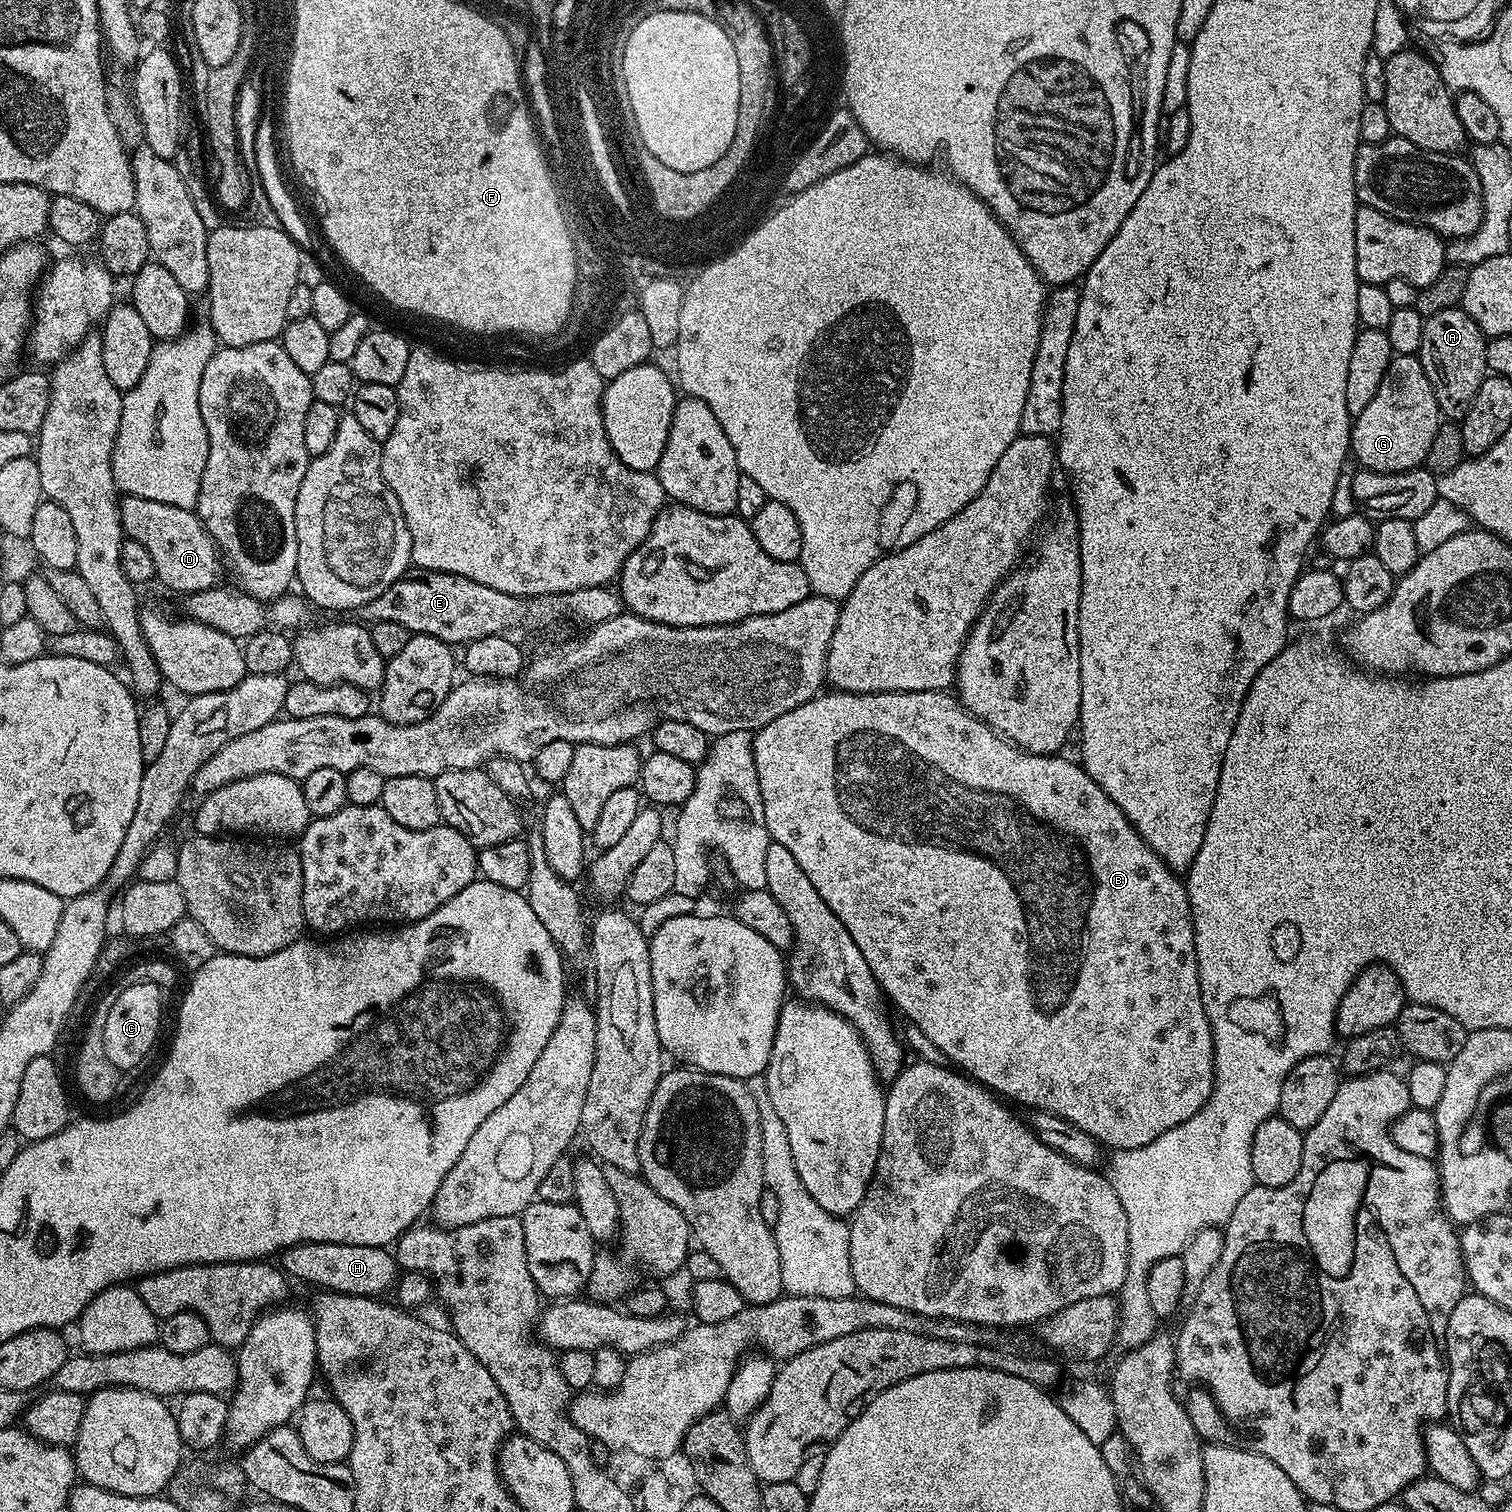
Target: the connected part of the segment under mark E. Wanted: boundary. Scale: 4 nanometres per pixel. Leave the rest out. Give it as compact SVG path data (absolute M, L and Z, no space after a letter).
M421 568L409 571L382 590L374 602L359 609L358 616L372 624L398 622L409 634L433 636L453 646L466 646L478 638L511 633L511 628L548 628L554 622L560 624L568 619L583 626L595 626L624 611L624 599L612 586L590 586L562 594L511 596L502 594L502 590L490 590L490 586L482 586L482 582L470 578Z

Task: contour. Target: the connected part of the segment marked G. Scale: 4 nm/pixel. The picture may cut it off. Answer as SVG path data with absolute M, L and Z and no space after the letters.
M1393 355L1390 366L1386 370L1386 378L1382 378L1382 386L1378 386L1378 394L1362 414L1358 414L1350 424L1350 452L1360 463L1361 469L1369 472L1405 472L1411 468L1419 468L1424 464L1426 454L1430 454L1430 442L1434 442L1434 434L1438 434L1438 426L1442 423L1438 398L1434 394L1434 386L1430 378L1426 378L1426 370L1422 366L1419 355Z

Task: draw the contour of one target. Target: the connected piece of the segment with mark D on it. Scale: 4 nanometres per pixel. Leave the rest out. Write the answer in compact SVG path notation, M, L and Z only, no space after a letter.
M125 495L119 503L125 537L146 546L150 558L154 558L159 583L179 594L201 592L221 583L222 553L193 509L170 506L164 500L130 495Z

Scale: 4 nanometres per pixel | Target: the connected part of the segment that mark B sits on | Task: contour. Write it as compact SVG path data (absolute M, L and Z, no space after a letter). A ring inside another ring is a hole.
M828 690L808 700L802 706L794 706L794 710L786 710L786 714L778 714L774 722L766 722L766 726L757 728L752 738L752 749L754 750L754 766L758 770L758 786L762 794L764 821L771 843L786 846L786 850L794 854L794 859L798 861L798 866L802 866L806 878L810 878L814 890L818 890L822 902L826 902L826 906L830 906L830 910L838 914L838 922L842 922L842 926L850 930L850 938L854 938L854 946L862 950L862 958L866 958L866 966L870 966L874 978L879 982L880 991L891 1003L892 1000L896 1003L897 1010L908 1019L907 1023L911 1027L922 1030L922 1034L926 1034L926 1038L930 1038L930 1042L934 1042L934 1046L942 1050L945 1059L961 1073L983 1084L985 1088L995 1092L1005 1101L1017 1100L1018 1103L1025 1104L1028 1110L1049 1112L1078 1126L1078 1130L1086 1130L1086 1134L1093 1136L1101 1145L1109 1144L1109 1149L1112 1150L1146 1146L1154 1142L1158 1134L1166 1134L1166 1130L1174 1130L1174 1126L1194 1118L1194 1114L1198 1114L1198 1110L1206 1106L1214 1086L1214 1038L1212 1027L1206 1018L1206 1010L1202 1006L1202 990L1194 950L1192 907L1188 901L1185 881L1166 866L1163 858L1141 838L1136 827L1126 818L1126 814L1118 810L1118 806L1102 790L1102 786L1098 786L1098 782L1094 782L1094 778L1090 778L1090 774L1086 774L1086 770L1075 759L1067 760L1064 754L1043 756L1033 752L1024 752L1003 736L998 735L990 725L979 720L973 712L967 712L955 695L947 691L935 692L934 690L921 692ZM898 888L910 888L910 898L920 908L902 908L904 894Z

